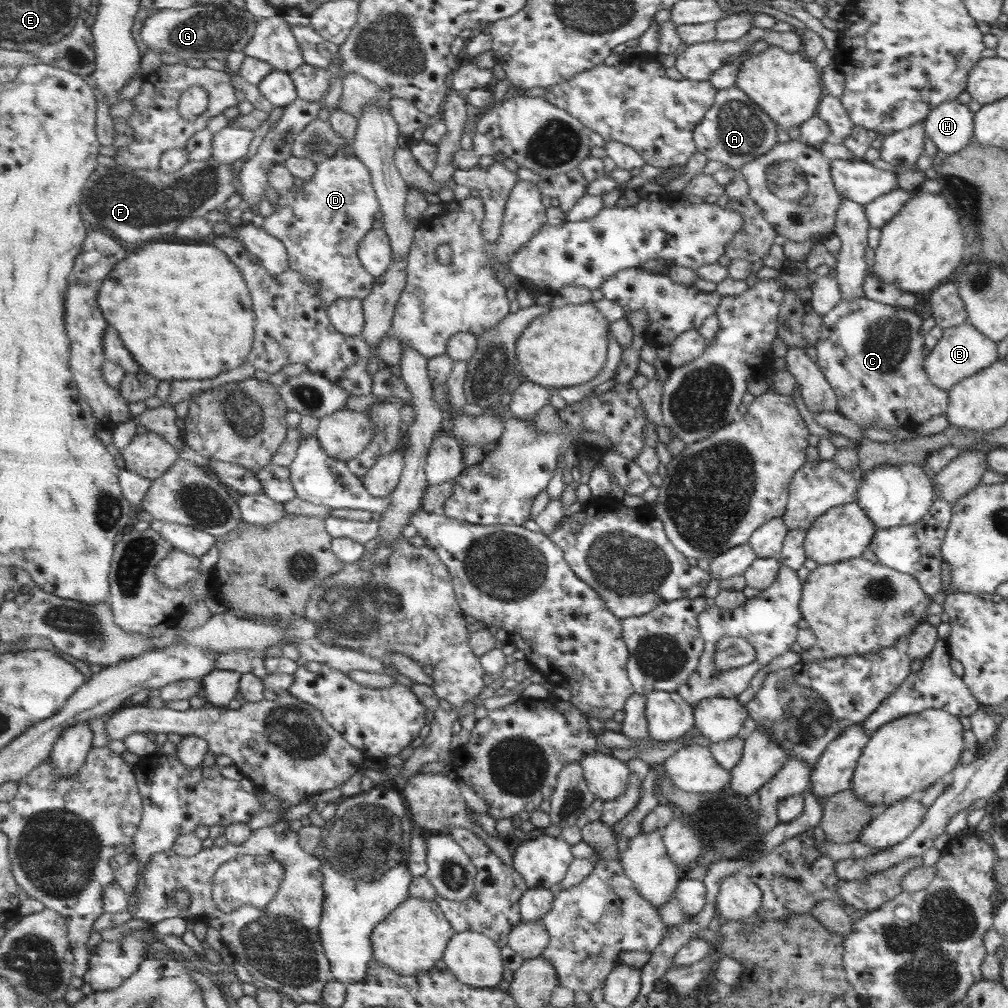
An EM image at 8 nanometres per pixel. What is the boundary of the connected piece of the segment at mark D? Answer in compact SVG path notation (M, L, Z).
M338 152L331 160L316 163L316 175L292 195L287 207L274 205L273 212L264 219L263 228L283 242L289 254L290 268L305 274L321 295L325 309L339 299L356 298L363 300L372 294L376 286L376 276L369 272L361 262L358 248L368 232L373 230L375 214L381 211L380 199L373 184L372 173L360 159L349 157L347 153Z

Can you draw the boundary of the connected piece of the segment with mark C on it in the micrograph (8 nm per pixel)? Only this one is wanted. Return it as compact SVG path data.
M865 297L840 299L822 317L816 349L815 364L830 384L836 396L837 412L861 428L877 424L889 431L897 427L915 430L919 424L946 411L948 396L929 382L923 368L924 342L919 332L922 319L914 308L892 307Z

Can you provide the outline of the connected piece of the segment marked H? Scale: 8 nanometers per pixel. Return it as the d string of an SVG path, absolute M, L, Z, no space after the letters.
M957 100L940 103L924 119L924 135L945 154L959 152L973 137L973 112Z

